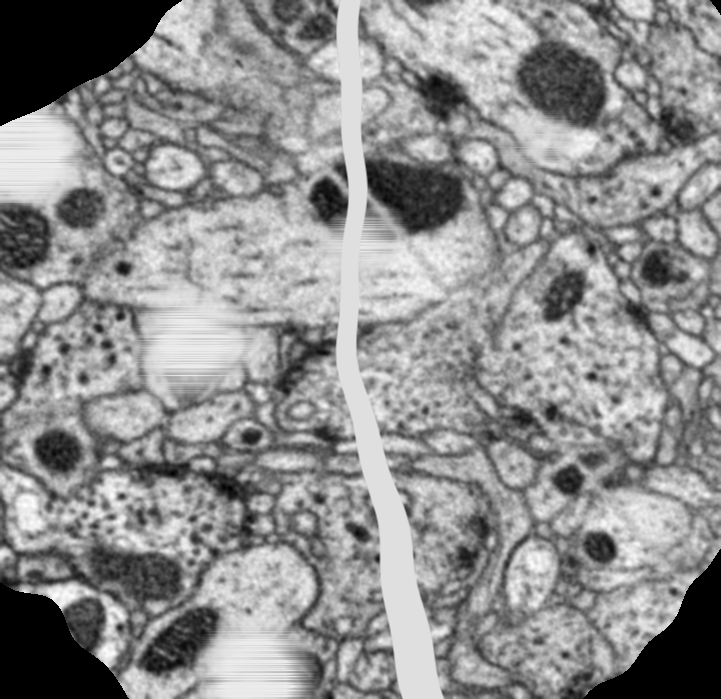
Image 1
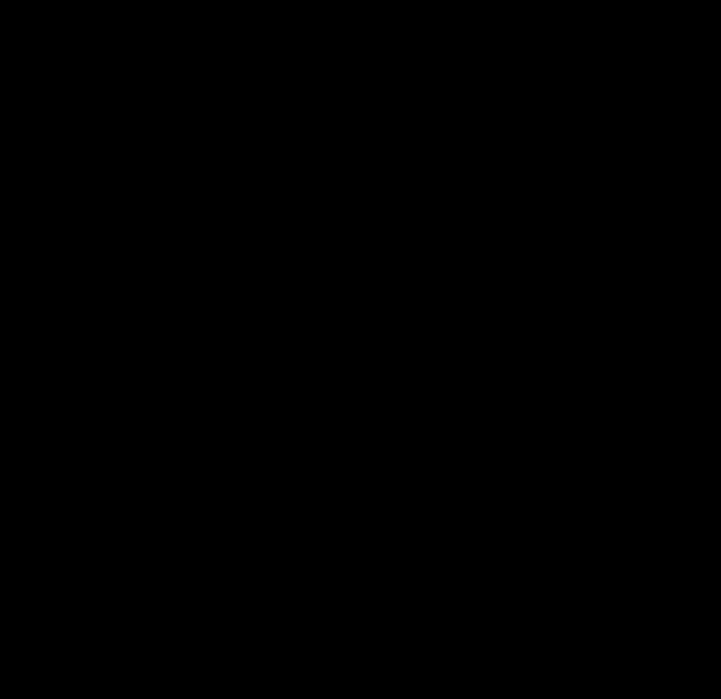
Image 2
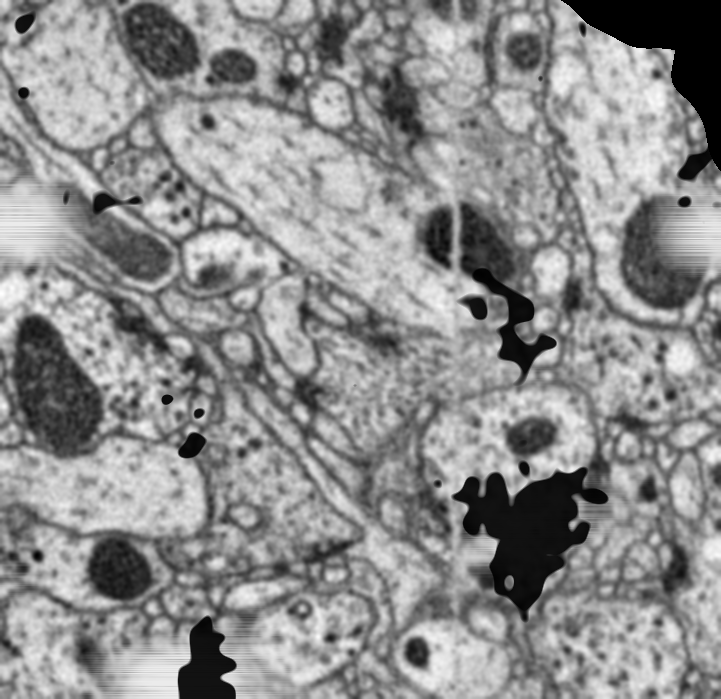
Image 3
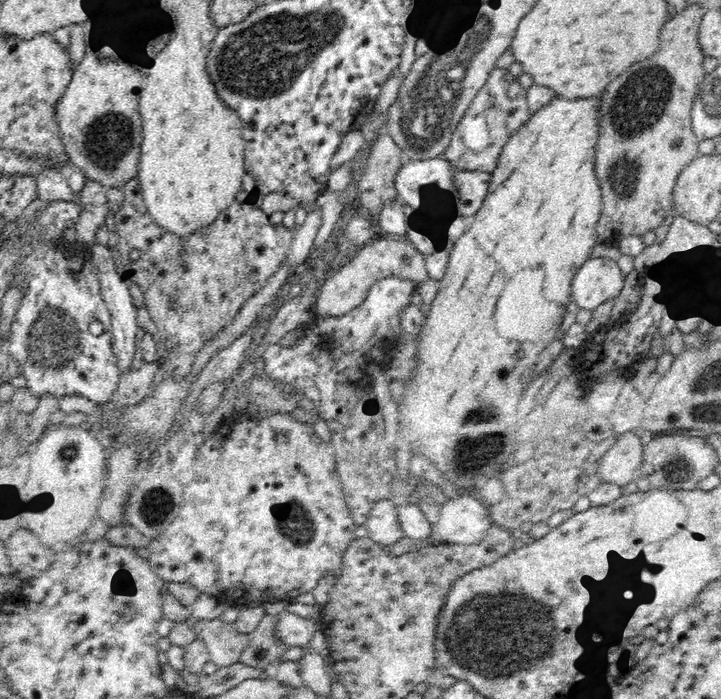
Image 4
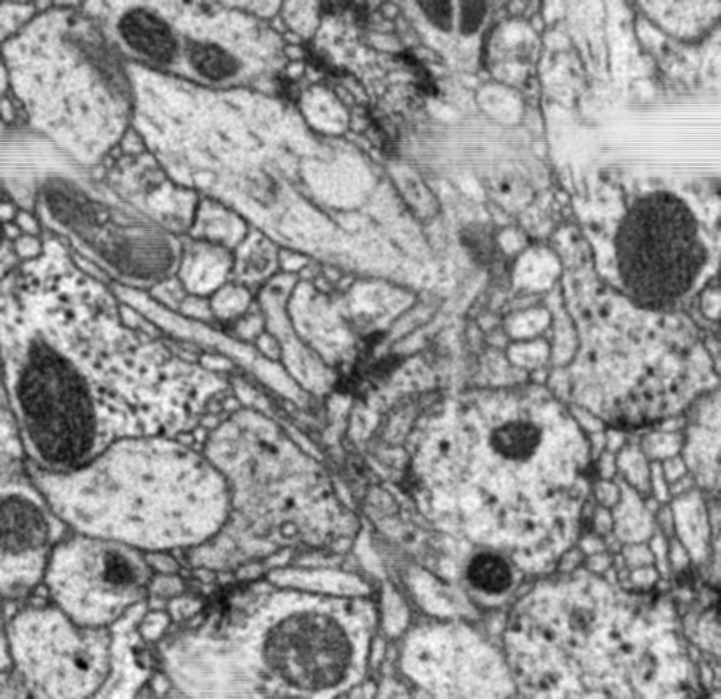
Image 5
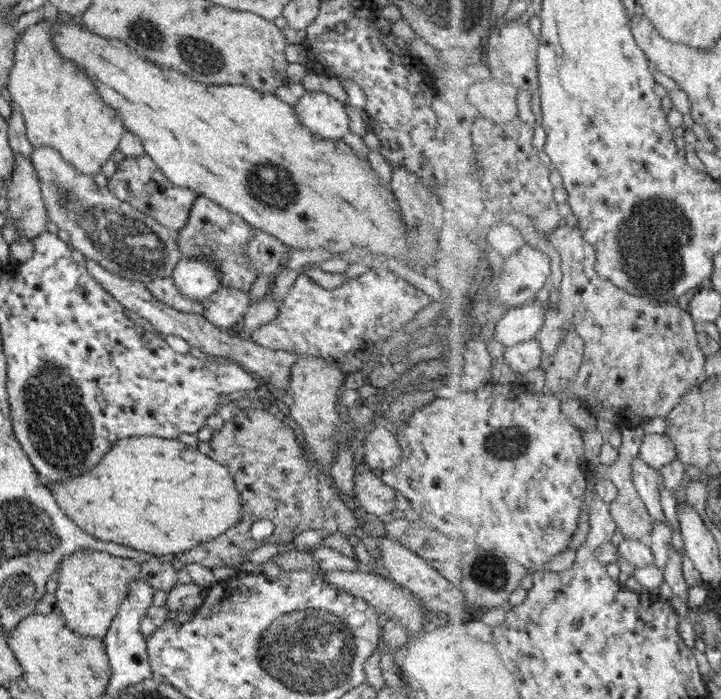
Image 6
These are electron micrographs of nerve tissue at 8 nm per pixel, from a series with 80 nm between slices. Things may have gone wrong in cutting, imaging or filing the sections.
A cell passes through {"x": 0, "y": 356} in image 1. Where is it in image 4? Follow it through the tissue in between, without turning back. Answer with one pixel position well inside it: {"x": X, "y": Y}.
{"x": 593, "y": 24}

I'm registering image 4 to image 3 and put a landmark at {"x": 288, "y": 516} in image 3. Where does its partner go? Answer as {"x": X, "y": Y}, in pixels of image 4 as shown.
{"x": 185, "y": 301}

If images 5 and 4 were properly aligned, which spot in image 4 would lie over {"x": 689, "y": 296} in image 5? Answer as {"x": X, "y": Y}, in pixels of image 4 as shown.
{"x": 459, "y": 667}

